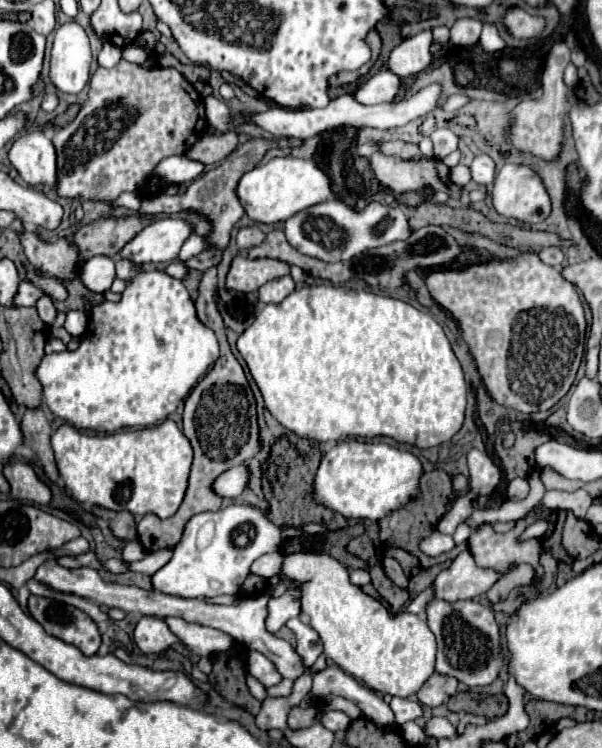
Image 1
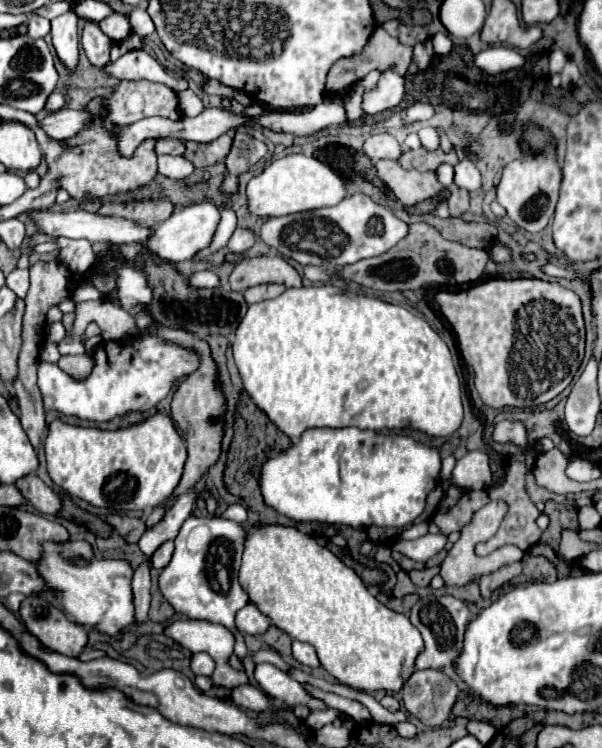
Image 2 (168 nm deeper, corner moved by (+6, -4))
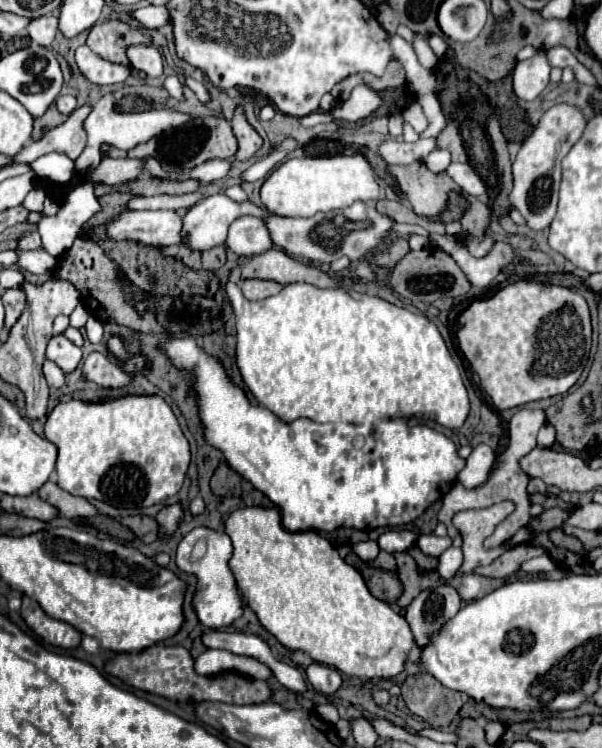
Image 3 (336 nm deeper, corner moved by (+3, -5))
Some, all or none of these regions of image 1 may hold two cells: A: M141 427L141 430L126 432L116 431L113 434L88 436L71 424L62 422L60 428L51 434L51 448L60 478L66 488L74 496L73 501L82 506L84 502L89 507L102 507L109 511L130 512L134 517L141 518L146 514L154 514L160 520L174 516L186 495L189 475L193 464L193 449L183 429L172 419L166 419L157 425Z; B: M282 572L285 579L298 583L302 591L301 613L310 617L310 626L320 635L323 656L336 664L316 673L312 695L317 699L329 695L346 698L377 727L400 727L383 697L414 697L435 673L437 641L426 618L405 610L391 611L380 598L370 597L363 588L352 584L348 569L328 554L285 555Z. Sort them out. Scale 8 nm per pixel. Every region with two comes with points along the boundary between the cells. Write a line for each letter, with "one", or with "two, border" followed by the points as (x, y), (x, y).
A: one
B: two, border (336, 666), (360, 681), (383, 696)

